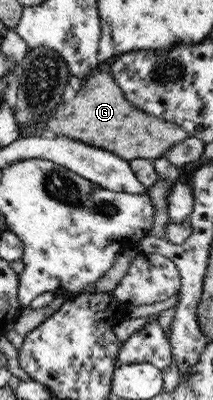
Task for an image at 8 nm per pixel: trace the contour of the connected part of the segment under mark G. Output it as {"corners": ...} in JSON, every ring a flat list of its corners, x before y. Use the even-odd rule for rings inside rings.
{"corners":[[98,72,94,77,84,80,83,87,75,97,65,103,57,105,53,113,45,119,43,126,36,134,49,133,52,135,65,135,75,140,103,148,127,161,132,159,156,159,163,155,189,135,177,124,153,116,137,108,133,102,125,98,121,85,117,84,108,72]]}

